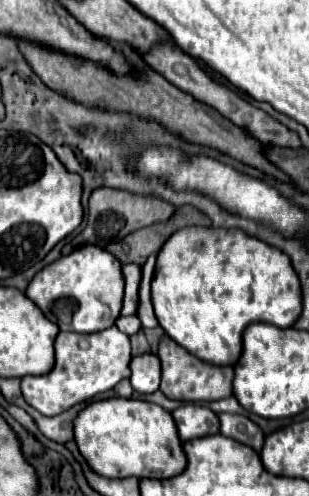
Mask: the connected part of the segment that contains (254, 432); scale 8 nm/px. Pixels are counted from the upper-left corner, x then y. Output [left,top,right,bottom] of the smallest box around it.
[219,414,263,452]

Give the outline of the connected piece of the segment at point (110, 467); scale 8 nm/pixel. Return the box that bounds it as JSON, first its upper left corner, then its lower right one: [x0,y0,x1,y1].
[75,398,187,478]

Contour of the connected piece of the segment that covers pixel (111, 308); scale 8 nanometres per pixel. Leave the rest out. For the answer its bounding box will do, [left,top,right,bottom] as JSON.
[25,246,123,334]

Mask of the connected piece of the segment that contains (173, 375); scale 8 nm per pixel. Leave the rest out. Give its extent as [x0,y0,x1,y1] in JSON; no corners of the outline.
[159,336,233,402]

